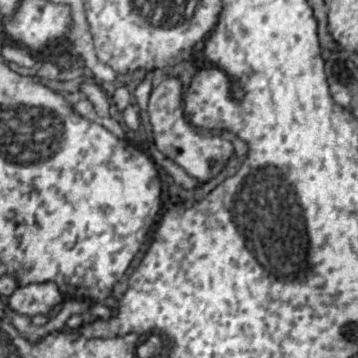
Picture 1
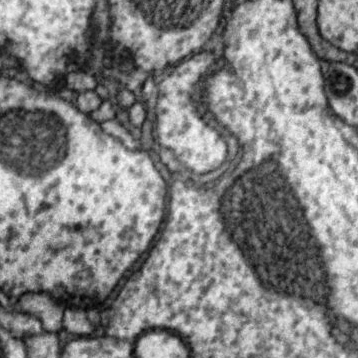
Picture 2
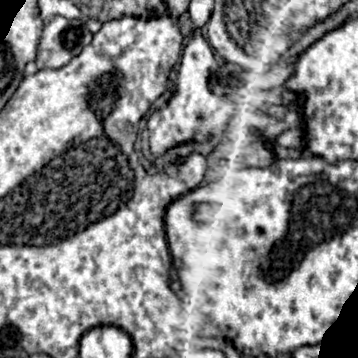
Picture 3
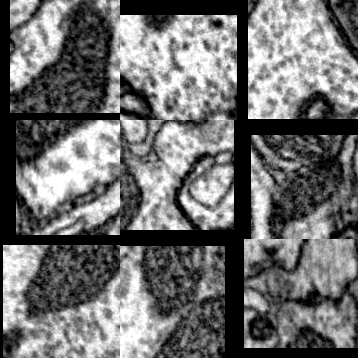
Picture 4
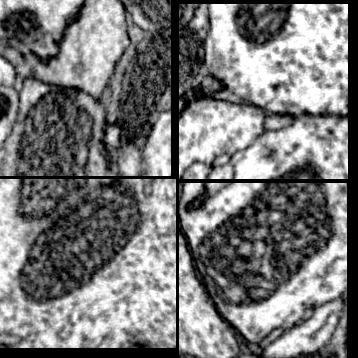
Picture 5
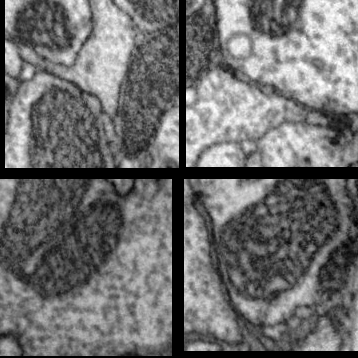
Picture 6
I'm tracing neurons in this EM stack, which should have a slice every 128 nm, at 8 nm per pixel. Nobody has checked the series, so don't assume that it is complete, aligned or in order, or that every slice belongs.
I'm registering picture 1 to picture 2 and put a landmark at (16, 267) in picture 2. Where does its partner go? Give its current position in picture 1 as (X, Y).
(16, 267)

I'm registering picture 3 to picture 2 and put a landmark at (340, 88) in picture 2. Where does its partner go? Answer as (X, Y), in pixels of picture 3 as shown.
(74, 31)

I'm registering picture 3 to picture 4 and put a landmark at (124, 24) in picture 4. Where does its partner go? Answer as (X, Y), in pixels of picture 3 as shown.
(318, 51)

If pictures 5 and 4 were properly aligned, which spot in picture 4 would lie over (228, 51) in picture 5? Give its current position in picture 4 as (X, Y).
(121, 60)

